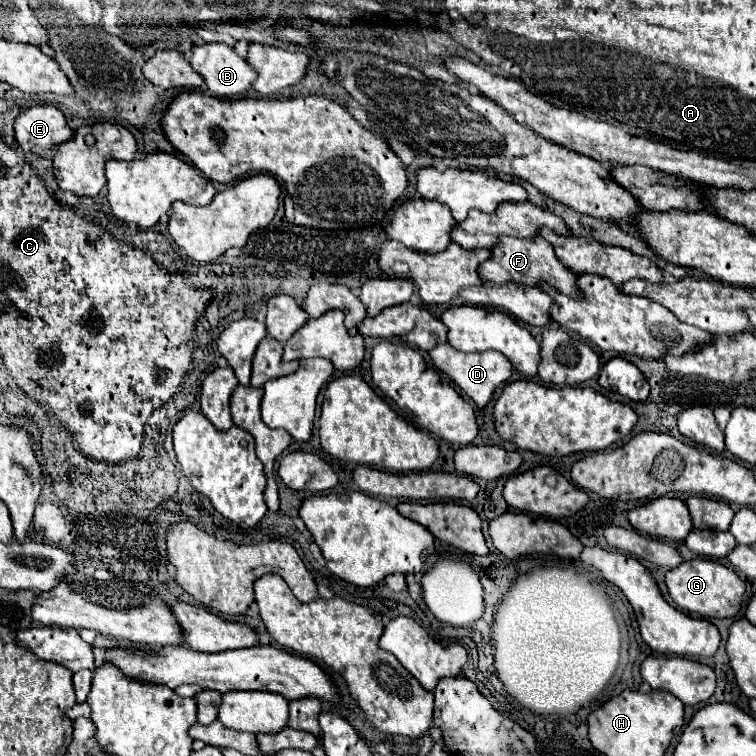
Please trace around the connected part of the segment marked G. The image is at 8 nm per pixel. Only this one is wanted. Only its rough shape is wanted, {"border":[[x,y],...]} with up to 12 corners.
{"border":[[695,558],[665,574],[685,612],[729,618],[745,582],[727,566]]}

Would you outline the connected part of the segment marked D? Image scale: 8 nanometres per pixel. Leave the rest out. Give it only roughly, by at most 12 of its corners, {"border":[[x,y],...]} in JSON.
{"border":[[439,344],[433,366],[479,408],[513,374],[501,352]]}

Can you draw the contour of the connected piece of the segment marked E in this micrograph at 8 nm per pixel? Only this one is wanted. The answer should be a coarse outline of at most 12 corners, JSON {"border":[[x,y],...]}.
{"border":[[33,106],[15,120],[23,150],[51,158],[75,132],[55,106]]}

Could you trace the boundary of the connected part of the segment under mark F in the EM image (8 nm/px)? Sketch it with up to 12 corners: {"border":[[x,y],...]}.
{"border":[[501,236],[481,276],[581,296],[577,274],[541,236]]}

